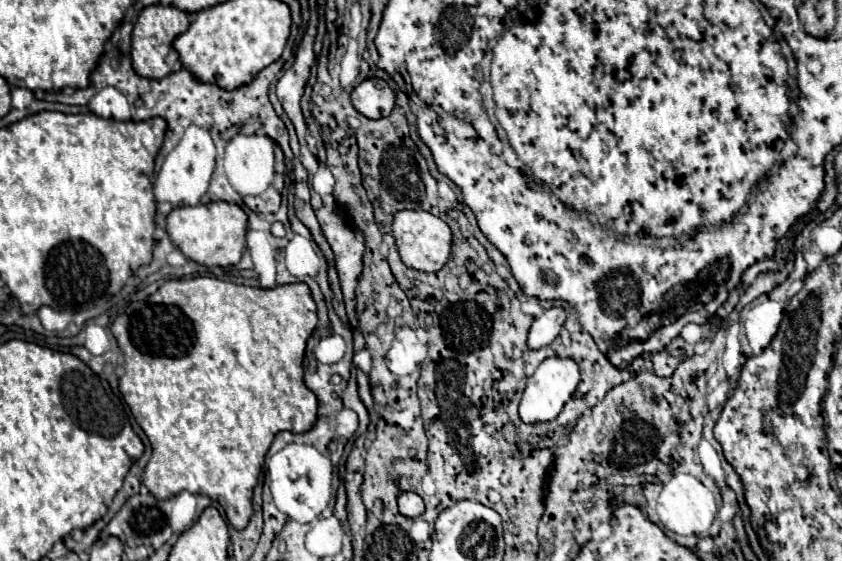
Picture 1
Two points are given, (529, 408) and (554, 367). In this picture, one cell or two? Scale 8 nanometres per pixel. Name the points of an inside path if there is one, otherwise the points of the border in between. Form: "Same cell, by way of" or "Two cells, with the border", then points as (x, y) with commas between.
Same cell, by way of (548, 389)

